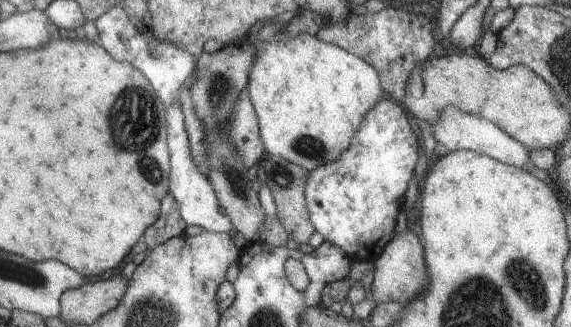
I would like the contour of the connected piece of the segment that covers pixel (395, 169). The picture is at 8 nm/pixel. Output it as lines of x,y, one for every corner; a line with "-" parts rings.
390,97
382,98
365,116
351,146
335,162
308,172
305,198
309,209
309,218
325,241
340,246
354,260
375,261
387,243
394,238
396,217
404,203
404,193
410,179
414,177
414,167
418,161
418,143
404,109

